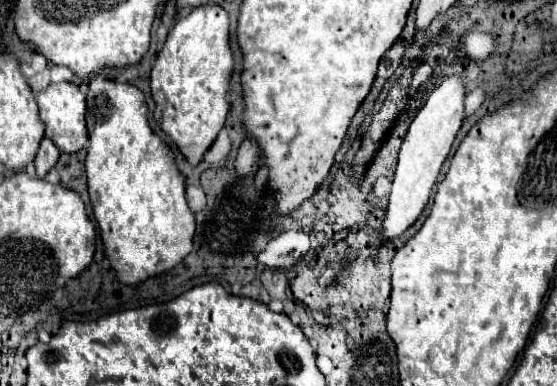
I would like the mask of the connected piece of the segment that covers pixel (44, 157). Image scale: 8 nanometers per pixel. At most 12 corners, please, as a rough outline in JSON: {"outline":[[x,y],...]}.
{"outline":[[48,138],[40,144],[36,176],[44,178],[56,166],[60,150]]}

